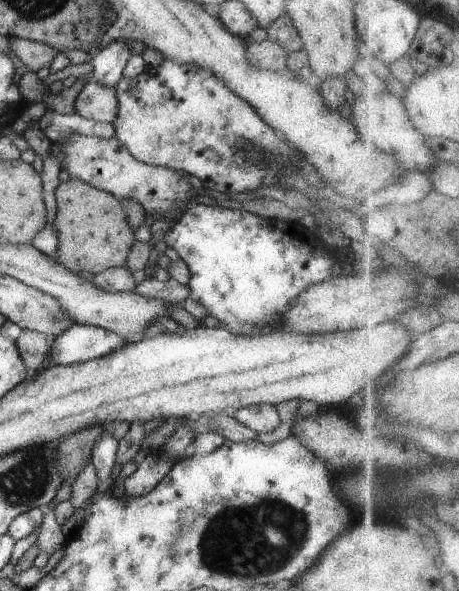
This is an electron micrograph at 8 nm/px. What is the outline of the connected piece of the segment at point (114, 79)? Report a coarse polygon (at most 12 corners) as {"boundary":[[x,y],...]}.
{"boundary":[[112,41],[90,60],[92,80],[112,88],[133,58],[128,41]]}

